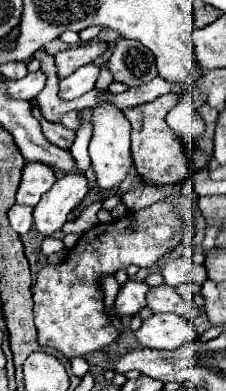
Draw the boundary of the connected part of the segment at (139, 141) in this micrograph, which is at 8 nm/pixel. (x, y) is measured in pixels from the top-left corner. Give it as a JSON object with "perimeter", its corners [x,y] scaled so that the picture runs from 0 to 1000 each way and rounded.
{"perimeter":[[[739,238],[668,263],[544,279],[553,304],[580,315],[588,427],[633,463],[677,473],[774,473],[854,448],[854,427],[836,427],[836,407],[819,407],[819,386],[801,386],[801,366],[783,366],[783,350],[730,320],[730,289],[783,263],[783,253],[783,238]]]}

